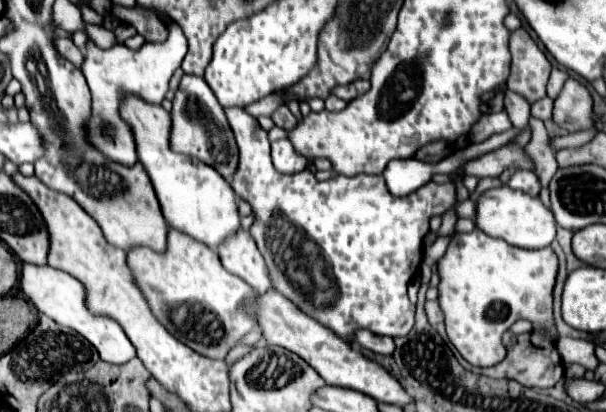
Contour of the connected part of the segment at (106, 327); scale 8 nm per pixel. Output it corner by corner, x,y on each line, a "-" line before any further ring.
23,262
21,268
21,278
19,278
19,288
25,294
25,298
43,314
47,314
49,318
53,318
55,322
79,332
81,336
85,336
99,352
101,360
111,362
111,364
125,364
127,360
135,358
135,348
129,342
129,338
125,336
123,328
105,316
91,316
91,312
85,306
85,288
83,284
73,278
71,274
51,268
51,266
35,266
35,264
27,264

